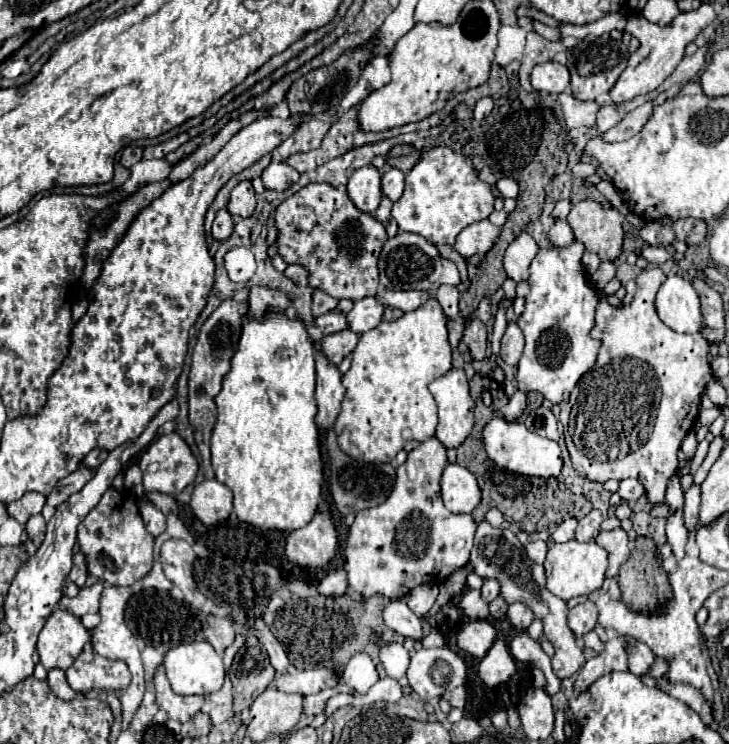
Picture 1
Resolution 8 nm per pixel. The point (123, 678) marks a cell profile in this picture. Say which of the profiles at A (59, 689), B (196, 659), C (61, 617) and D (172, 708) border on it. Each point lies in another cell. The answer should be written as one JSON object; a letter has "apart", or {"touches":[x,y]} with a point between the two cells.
{"A":{"touches":[70,684]},"B":"apart","C":{"touches":[77,655]},"D":"apart"}

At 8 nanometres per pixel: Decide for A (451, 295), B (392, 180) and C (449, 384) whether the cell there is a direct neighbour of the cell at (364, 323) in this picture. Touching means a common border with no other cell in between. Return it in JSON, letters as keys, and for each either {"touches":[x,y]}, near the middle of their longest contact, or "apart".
{"A":"apart","B":"apart","C":"apart"}

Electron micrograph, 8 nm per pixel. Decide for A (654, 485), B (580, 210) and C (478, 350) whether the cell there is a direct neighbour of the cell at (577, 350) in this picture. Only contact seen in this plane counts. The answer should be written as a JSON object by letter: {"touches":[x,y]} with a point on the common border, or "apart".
{"A":{"touches":[598,350]},"B":{"touches":[581,242]},"C":"apart"}

